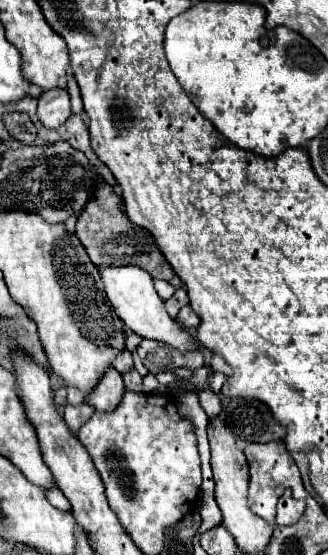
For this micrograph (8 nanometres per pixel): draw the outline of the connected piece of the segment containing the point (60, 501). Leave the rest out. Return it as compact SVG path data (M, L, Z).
M53 487L53 489L49 489L49 491L47 491L47 499L49 499L57 509L71 511L71 503L67 501L67 497L65 497L57 487Z

